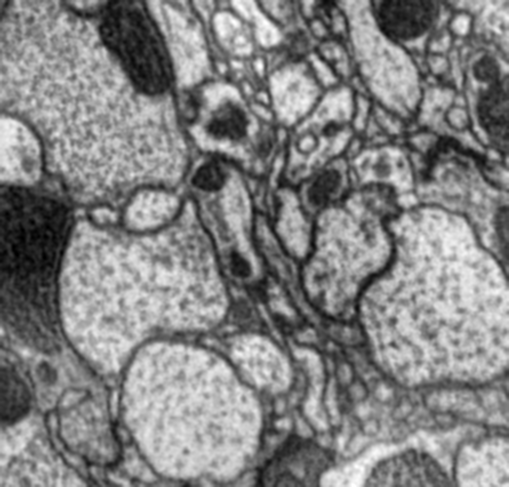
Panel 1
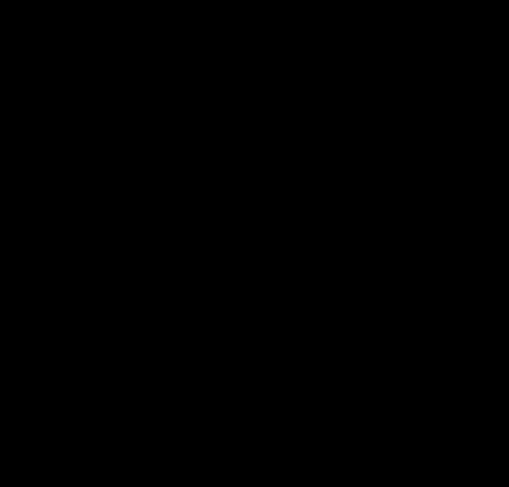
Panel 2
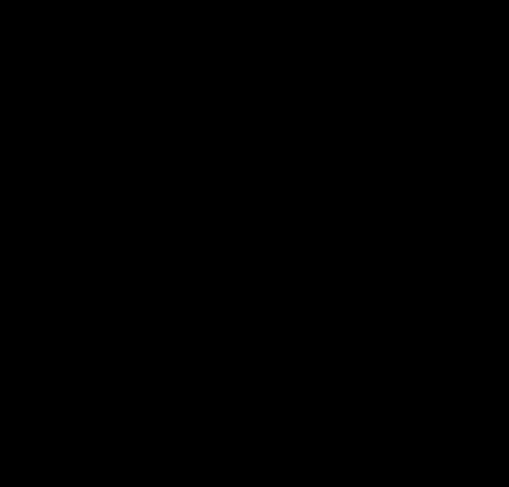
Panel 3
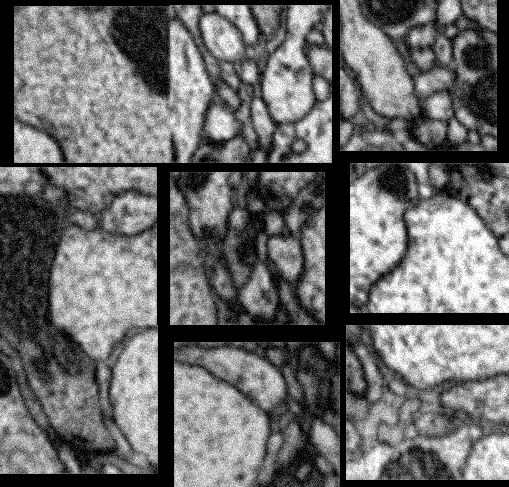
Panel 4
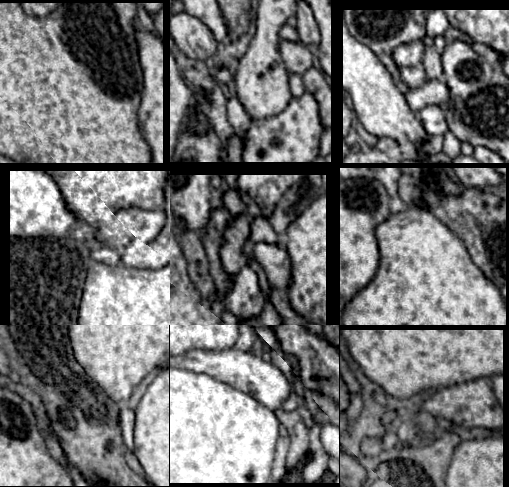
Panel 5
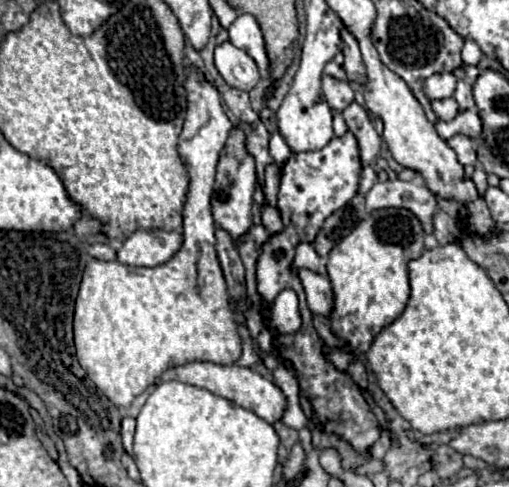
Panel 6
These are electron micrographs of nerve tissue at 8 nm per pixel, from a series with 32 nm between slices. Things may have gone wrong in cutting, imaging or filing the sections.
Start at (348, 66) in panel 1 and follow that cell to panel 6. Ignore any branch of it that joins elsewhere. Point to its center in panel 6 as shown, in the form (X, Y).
(338, 94)

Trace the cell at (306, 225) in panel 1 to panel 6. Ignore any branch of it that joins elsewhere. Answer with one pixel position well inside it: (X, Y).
(319, 294)

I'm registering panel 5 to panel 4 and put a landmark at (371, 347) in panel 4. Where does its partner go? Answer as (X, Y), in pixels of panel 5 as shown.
(347, 358)

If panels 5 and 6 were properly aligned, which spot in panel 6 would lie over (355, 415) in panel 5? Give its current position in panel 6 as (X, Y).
(380, 448)

